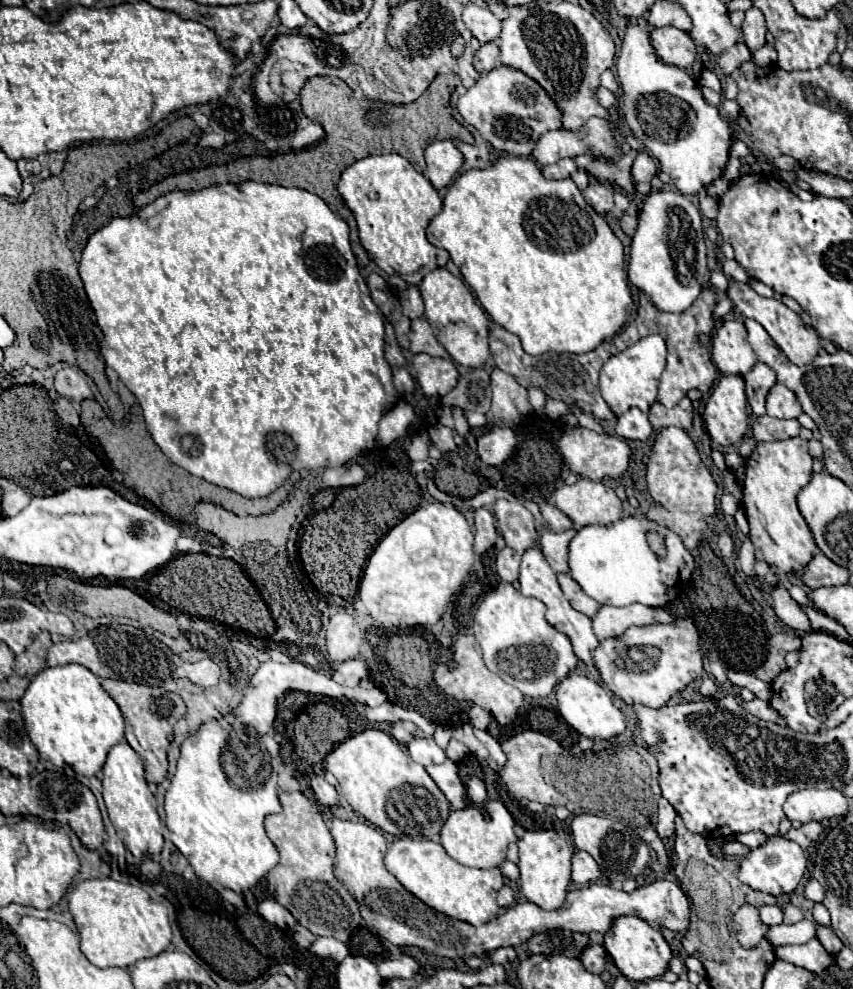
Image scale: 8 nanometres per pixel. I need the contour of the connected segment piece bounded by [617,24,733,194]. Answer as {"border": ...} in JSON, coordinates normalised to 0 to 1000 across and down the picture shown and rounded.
{"border":[[[737,24],[733,30],[730,47],[728,47],[728,57],[723,59],[723,75],[726,83],[730,89],[730,115],[733,121],[744,135],[747,142],[754,144],[758,154],[768,158],[775,166],[775,174],[784,176],[789,186],[801,194],[801,196],[819,196],[831,188],[831,184],[841,182],[855,162],[855,150],[859,142],[859,129],[852,119],[843,115],[843,109],[834,107],[826,103],[819,85],[808,77],[803,71],[780,65],[770,59],[766,47],[761,44],[758,32],[747,26]]]}

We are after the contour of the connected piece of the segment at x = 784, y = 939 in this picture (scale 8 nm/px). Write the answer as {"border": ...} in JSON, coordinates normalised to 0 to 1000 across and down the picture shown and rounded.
{"border":[[[945,929],[932,934],[914,934],[904,936],[899,942],[899,950],[906,957],[925,957],[925,954],[943,954],[954,948],[954,943],[945,943]]]}

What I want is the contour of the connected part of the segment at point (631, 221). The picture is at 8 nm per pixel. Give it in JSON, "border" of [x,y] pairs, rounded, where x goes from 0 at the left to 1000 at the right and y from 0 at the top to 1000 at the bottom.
{"border":[[[733,214],[733,216],[728,218],[726,226],[728,226],[728,233],[730,233],[737,241],[742,241],[742,237],[744,237],[744,233],[747,233],[747,218],[740,218],[740,216]]]}

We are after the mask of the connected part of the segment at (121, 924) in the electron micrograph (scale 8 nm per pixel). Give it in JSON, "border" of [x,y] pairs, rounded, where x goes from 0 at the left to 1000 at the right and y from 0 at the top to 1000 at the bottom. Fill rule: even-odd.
{"border":[[[114,888],[114,890],[100,890],[90,894],[81,904],[81,920],[86,924],[86,930],[90,934],[93,946],[95,946],[95,963],[102,967],[107,975],[114,979],[149,979],[156,973],[165,969],[179,969],[189,963],[193,963],[200,957],[200,936],[196,918],[189,912],[182,912],[168,898],[135,892],[132,888]]]}

